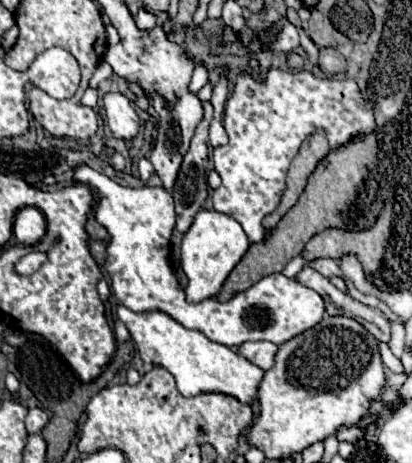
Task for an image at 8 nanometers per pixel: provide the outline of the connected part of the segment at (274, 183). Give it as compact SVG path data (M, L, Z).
M272 68L262 80L250 72L240 74L234 94L226 102L224 128L230 142L214 148L214 170L222 178L220 188L212 192L214 210L234 218L250 242L260 242L266 234L262 218L278 206L286 188L286 170L302 140L316 128L324 128L330 146L338 148L354 136L374 130L374 114L354 80L316 78L312 72L290 74Z

